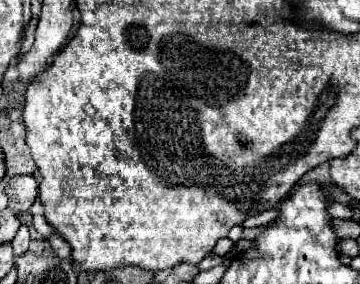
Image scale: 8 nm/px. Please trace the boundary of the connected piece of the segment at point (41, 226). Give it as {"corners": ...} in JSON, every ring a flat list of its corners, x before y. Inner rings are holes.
{"corners":[[33,216,33,226,35,226,35,230,41,234,41,236,53,236,55,234,55,230,47,224,47,220,45,220,45,216]]}

